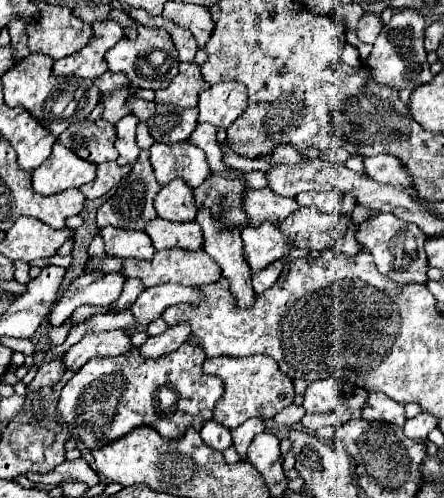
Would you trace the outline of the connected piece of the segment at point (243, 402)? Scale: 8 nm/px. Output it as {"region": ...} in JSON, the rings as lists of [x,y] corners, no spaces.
{"region":[[[220,356],[220,358],[210,358],[204,362],[204,372],[220,378],[224,382],[224,396],[216,404],[214,418],[226,426],[226,428],[236,428],[244,420],[252,416],[260,418],[272,418],[276,416],[282,408],[294,402],[294,386],[288,376],[284,376],[278,368],[278,364],[268,358],[268,356],[248,356],[248,358],[230,358],[230,356]]]}

